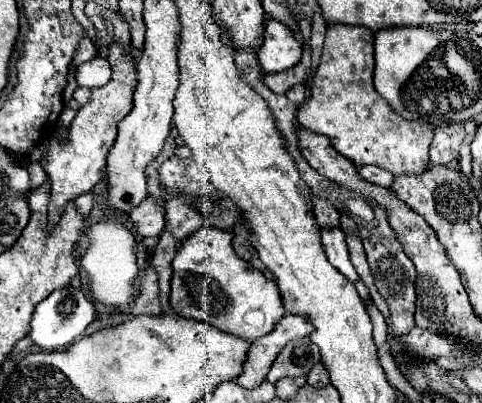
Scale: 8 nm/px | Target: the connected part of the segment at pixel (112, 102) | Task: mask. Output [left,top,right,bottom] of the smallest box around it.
[44,44,138,228]

